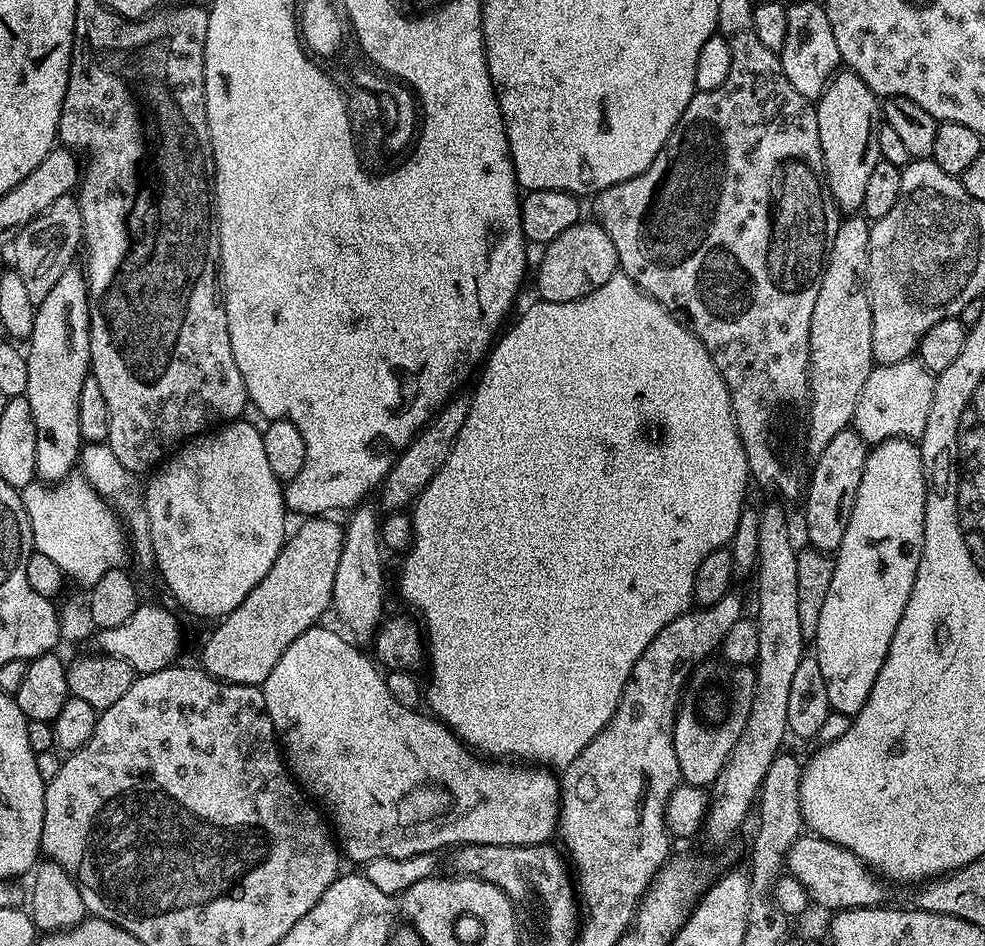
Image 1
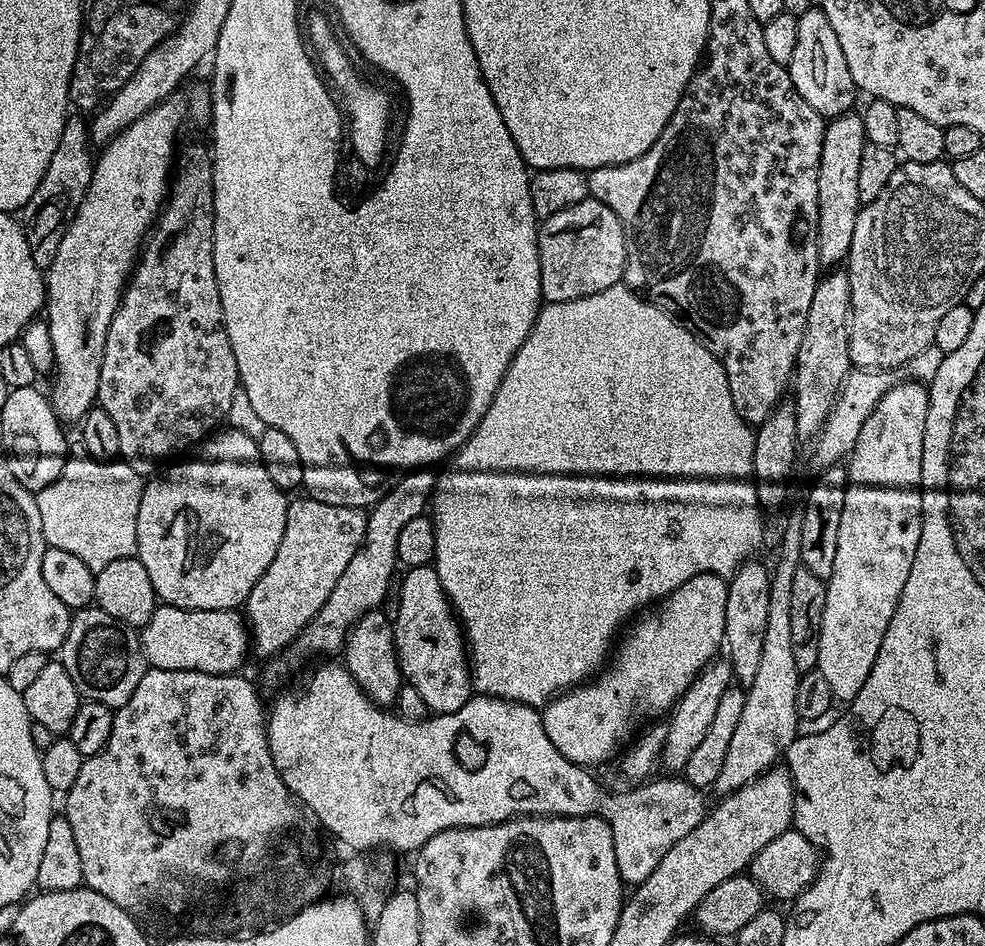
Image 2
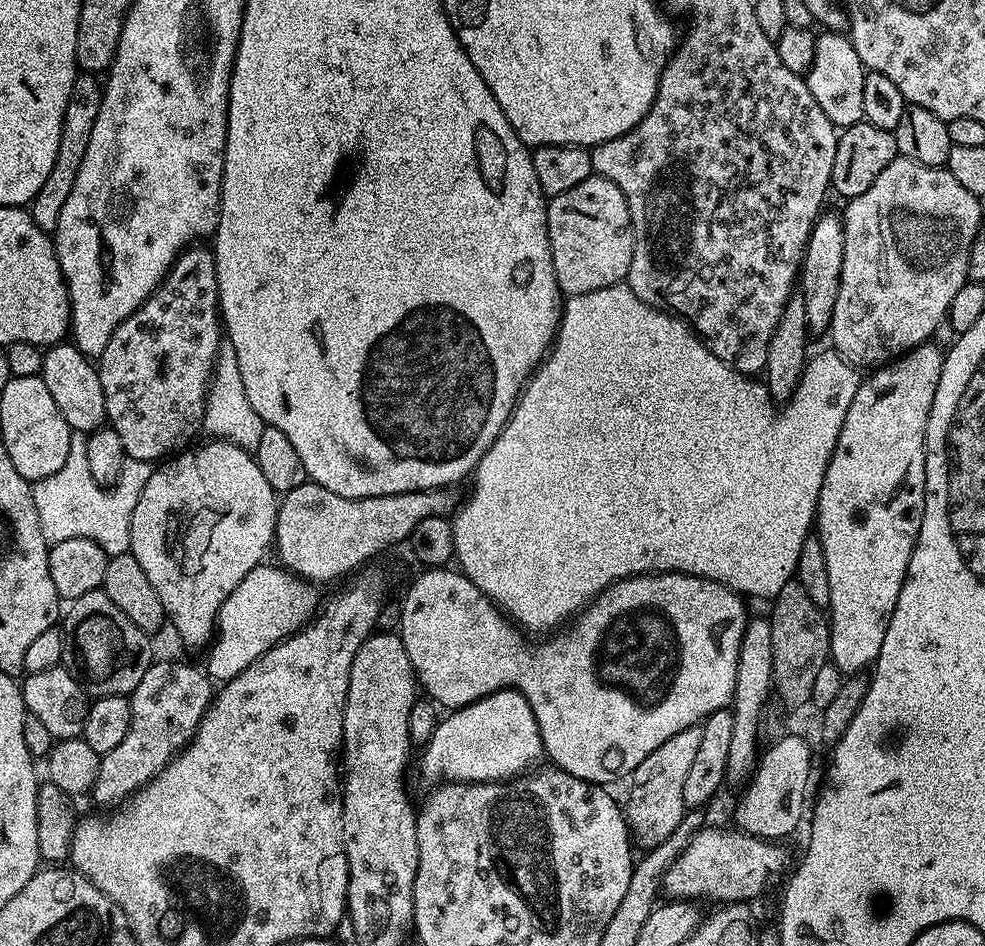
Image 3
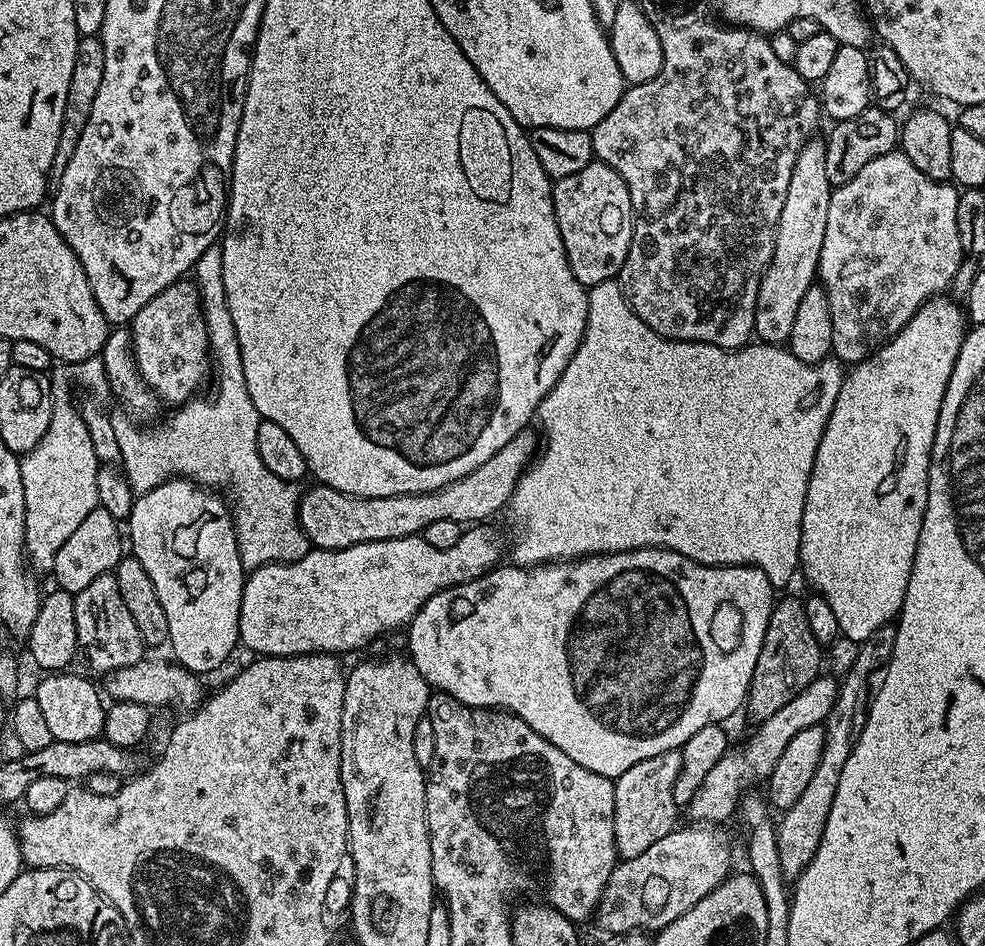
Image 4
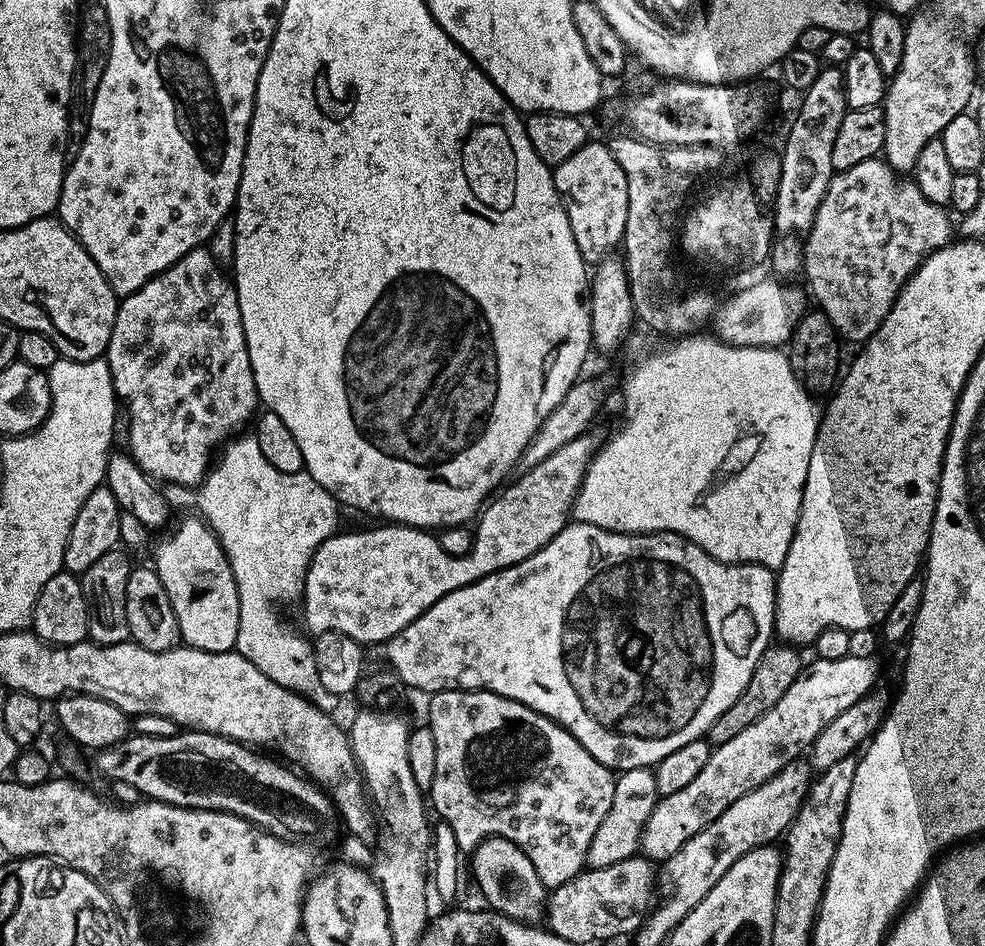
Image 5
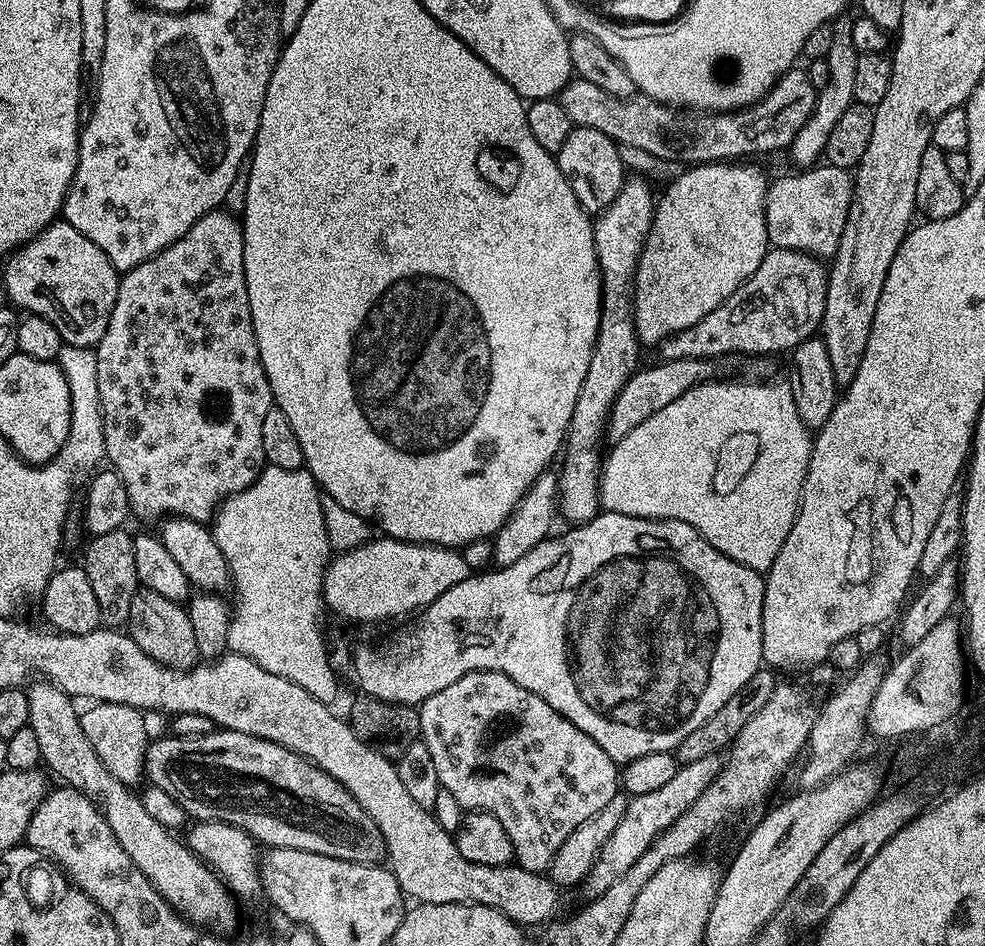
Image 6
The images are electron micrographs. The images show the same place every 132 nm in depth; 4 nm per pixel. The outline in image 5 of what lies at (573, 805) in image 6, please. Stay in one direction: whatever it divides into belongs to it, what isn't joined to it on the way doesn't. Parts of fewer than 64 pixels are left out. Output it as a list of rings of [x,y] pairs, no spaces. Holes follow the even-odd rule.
[[[446,690],[431,693],[429,700],[432,701],[428,704],[426,726],[434,734],[435,747],[434,782],[430,789],[430,804],[435,815],[437,812],[440,815],[439,819],[448,824],[450,830],[454,830],[454,838],[458,838],[461,853],[470,854],[488,836],[510,838],[510,842],[517,844],[526,854],[526,858],[530,858],[530,862],[534,862],[534,870],[538,870],[538,878],[542,878],[545,889],[548,890],[562,886],[562,882],[570,882],[570,878],[574,878],[584,871],[588,862],[590,842],[594,842],[594,834],[598,834],[598,826],[602,826],[602,818],[606,818],[606,814],[610,810],[610,802],[614,802],[617,773],[611,768],[602,766],[602,762],[598,762],[598,758],[594,758],[594,754],[590,754],[590,750],[586,750],[586,746],[582,746],[582,742],[578,742],[578,738],[574,738],[574,734],[570,734],[555,720],[530,710],[530,706],[526,706],[522,702],[502,698],[502,694],[486,691]]]

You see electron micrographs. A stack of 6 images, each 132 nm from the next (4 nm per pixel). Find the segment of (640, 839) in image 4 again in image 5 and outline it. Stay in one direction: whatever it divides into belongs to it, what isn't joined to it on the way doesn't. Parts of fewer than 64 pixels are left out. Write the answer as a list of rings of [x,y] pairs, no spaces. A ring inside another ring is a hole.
[[[652,768],[620,772],[614,786],[614,802],[610,802],[610,810],[606,818],[602,818],[602,826],[598,826],[598,834],[594,834],[594,842],[590,842],[587,867],[614,866],[614,862],[622,862],[637,855],[640,852],[640,839],[646,826],[646,818],[650,818],[660,797],[656,774]]]

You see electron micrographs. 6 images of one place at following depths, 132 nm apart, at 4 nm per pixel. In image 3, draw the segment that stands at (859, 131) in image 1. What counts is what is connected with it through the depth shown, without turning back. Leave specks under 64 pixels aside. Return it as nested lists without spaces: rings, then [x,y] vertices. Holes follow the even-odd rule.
[[[829,210],[816,217],[808,245],[804,247],[804,259],[800,262],[798,296],[804,301],[809,333],[827,333],[834,318],[834,302],[838,302],[838,286],[842,278],[842,246],[844,245],[844,221]]]

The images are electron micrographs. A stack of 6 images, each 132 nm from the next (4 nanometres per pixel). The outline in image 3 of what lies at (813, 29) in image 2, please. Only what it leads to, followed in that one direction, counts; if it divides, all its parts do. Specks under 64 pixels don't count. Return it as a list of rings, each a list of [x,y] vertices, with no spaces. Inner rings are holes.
[[[824,30],[817,35],[814,62],[806,77],[808,89],[810,94],[814,94],[814,102],[822,106],[822,114],[826,114],[837,129],[843,130],[864,120],[862,86],[865,75],[866,69],[858,58],[858,50],[854,50],[851,39],[844,32]]]

